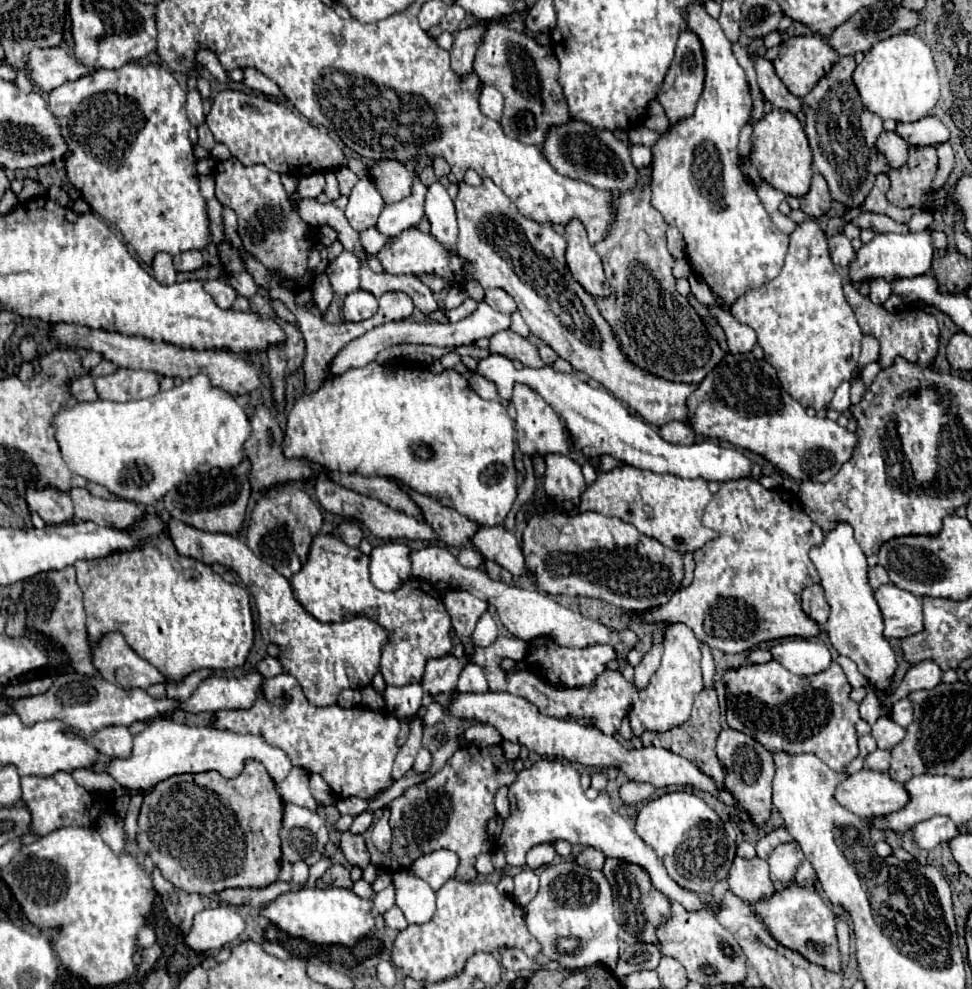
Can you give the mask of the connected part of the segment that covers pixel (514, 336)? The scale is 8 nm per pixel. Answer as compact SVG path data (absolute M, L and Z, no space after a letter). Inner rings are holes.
M506 329L506 331L498 331L496 335L490 337L490 351L504 355L508 359L518 359L522 361L526 367L542 367L542 359L538 357L538 349L524 337L520 337L518 333Z

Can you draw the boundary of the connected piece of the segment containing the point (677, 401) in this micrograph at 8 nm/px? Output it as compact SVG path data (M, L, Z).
M484 179L480 187L458 187L454 205L460 227L458 253L470 261L466 269L470 277L478 279L484 289L504 289L516 301L520 315L536 337L550 345L562 359L570 361L576 371L584 371L602 383L650 425L662 427L670 421L690 423L688 397L698 385L664 381L624 357L620 341L616 341L600 309L596 309L594 297L568 271L564 259L566 241L552 225L540 225L524 217L492 179Z

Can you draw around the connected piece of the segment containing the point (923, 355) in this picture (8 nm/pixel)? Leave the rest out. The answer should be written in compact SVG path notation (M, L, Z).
M846 283L844 285L844 295L848 305L852 307L852 311L856 313L858 325L862 329L862 333L872 333L878 341L880 341L880 365L882 367L890 367L892 361L902 355L902 337L904 337L904 359L914 361L922 367L932 365L936 353L938 353L938 323L934 319L934 315L914 307L914 309L904 309L902 315L900 313L888 313L884 307L874 305L868 297L860 295L854 283Z

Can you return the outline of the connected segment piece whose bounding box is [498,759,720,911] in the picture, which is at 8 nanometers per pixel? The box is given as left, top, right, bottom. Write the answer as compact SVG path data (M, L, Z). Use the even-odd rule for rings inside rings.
M540 759L532 767L522 769L516 781L512 783L512 791L508 787L508 797L512 801L510 815L504 819L504 829L498 839L498 847L504 851L508 865L524 867L528 849L540 843L568 841L570 845L580 847L590 845L594 849L604 851L606 857L640 865L650 875L652 885L660 893L664 893L670 901L682 903L688 911L720 909L718 901L708 903L704 895L696 895L694 891L680 887L676 881L672 881L672 877L668 877L668 871L664 869L664 863L660 861L656 851L638 837L638 833L622 815L612 809L608 795L600 794L595 800L586 799L584 789L580 785L580 775L568 761Z

